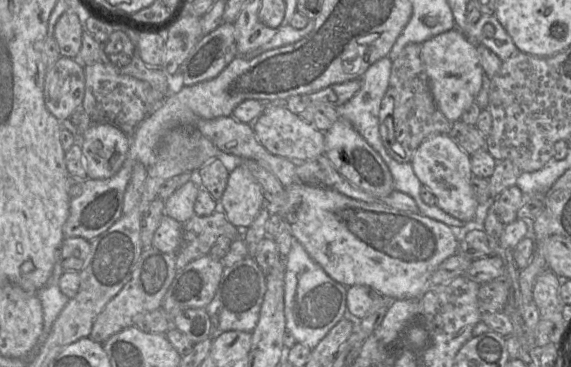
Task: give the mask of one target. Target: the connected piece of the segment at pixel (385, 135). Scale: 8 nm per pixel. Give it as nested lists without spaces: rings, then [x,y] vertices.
[[[421,44],[405,46],[392,61],[389,85],[381,101],[379,134],[388,154],[397,162],[410,162],[416,149],[433,135],[448,135],[453,122],[439,110],[420,59]]]

